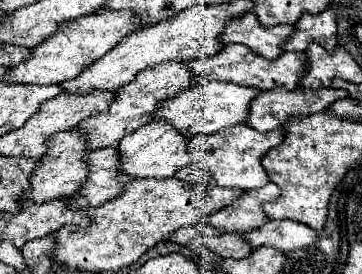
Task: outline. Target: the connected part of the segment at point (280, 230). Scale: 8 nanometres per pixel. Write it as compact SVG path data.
M269 220L265 226L251 230L247 234L247 242L251 242L253 248L271 246L283 252L313 246L317 238L317 230L295 220Z

